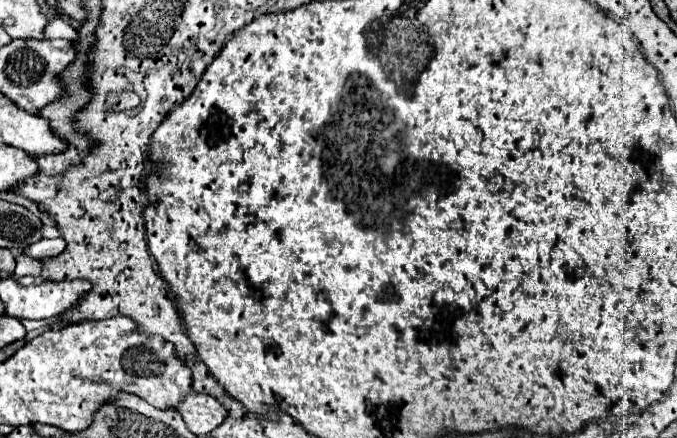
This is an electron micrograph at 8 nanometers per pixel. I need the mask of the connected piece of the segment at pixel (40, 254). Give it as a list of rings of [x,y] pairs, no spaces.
[[[57,237],[57,239],[41,239],[33,245],[29,245],[27,253],[35,259],[43,259],[43,257],[55,257],[65,249],[65,239]]]

